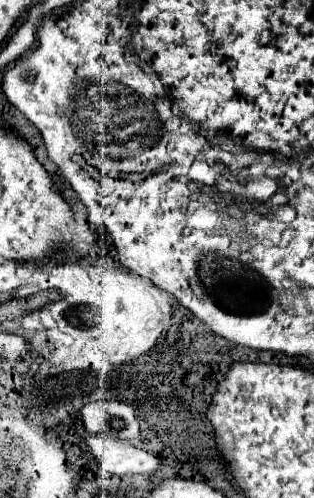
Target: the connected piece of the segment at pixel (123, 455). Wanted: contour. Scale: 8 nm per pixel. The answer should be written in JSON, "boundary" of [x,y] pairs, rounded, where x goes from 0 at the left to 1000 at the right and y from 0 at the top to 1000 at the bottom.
{"boundary":[[[293,873],[274,882],[299,918],[318,926],[331,946],[357,954],[427,954],[427,950],[497,950],[516,926],[484,910],[465,910],[401,886],[357,882],[338,873]]]}

